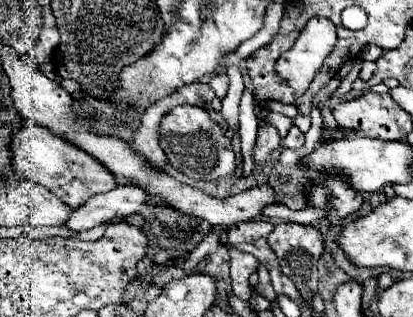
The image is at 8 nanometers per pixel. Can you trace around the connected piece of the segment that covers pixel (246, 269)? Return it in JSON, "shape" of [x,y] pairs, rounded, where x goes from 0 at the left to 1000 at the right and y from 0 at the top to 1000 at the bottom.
{"shape":[[[557,792],[557,868],[562,868],[562,918],[576,943],[596,950],[605,943],[605,899],[600,899],[600,874],[610,861],[625,855],[625,817],[596,804],[596,798],[576,798],[576,792]]]}

